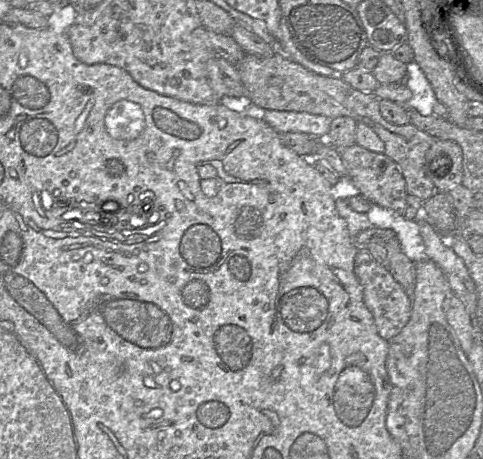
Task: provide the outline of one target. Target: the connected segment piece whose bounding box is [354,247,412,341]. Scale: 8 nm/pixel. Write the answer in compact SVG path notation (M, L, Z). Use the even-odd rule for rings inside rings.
M358 247L354 271L363 289L364 303L374 317L378 334L386 341L390 340L401 332L410 319L411 292L403 289L390 271L372 258L366 247Z

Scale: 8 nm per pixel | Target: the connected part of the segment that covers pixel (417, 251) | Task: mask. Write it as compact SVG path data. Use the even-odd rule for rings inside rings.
M396 216L391 229L396 233L402 252L414 263L429 260L420 235L418 220Z

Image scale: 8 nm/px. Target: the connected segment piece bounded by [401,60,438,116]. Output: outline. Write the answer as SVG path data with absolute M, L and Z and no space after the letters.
M414 60L406 64L404 85L412 92L412 97L401 104L405 111L413 108L423 116L433 115L433 107L438 100L431 84Z

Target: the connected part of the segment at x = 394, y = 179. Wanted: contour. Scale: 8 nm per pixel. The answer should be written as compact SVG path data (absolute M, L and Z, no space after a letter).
M357 144L338 148L337 151L347 169L347 175L358 189L359 195L372 204L392 210L397 215L404 214L407 197L406 182L399 166L391 158L384 153L375 153Z

